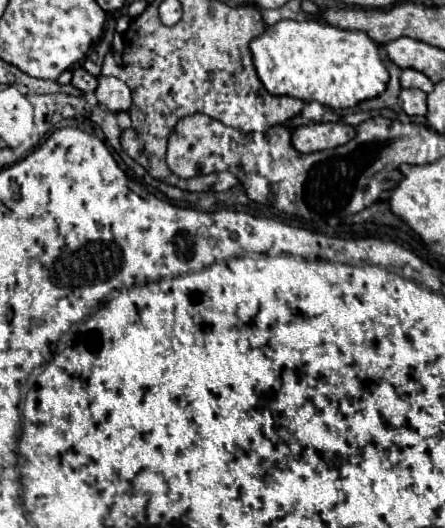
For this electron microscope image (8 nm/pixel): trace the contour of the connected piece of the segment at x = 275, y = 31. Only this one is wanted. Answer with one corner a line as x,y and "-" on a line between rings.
281,20
267,26
249,46
269,94
293,96
303,102
315,100
329,108
351,108
361,100
379,96
389,82
377,44
359,30
343,30
317,20

